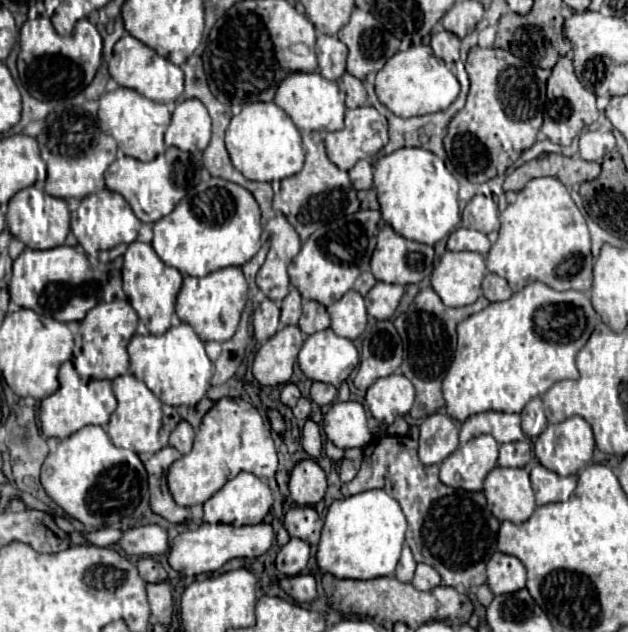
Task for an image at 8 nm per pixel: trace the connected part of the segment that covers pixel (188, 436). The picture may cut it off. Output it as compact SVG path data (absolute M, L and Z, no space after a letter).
M182 420L170 434L170 446L178 448L182 454L188 454L192 444L194 444L194 428L186 420Z

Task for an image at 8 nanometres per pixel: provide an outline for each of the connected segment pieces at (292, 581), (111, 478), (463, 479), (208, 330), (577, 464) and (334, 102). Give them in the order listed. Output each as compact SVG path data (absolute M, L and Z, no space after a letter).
M298 574L298 576L282 576L278 580L278 586L292 596L296 602L312 602L316 598L316 580L310 574Z
M84 426L58 444L42 464L41 485L46 494L72 518L86 526L116 526L140 504L146 470L134 450L118 448L110 442L102 426Z
M482 434L460 446L440 464L440 480L446 486L480 492L486 474L496 466L498 442Z
M238 266L216 270L204 278L186 276L176 300L176 314L182 322L190 324L204 342L208 340L224 342L230 340L238 328L240 314L246 304L246 292L248 292L248 284Z
M572 416L560 424L548 424L548 428L536 438L534 452L536 452L536 458L540 460L540 464L546 466L548 470L554 470L560 476L578 474L578 470L584 468L592 460L592 454L594 454L592 428L580 416Z
M294 72L282 80L278 86L274 102L292 118L298 130L318 130L318 132L334 132L344 126L344 98L342 90L338 90L336 82L322 78L318 72Z

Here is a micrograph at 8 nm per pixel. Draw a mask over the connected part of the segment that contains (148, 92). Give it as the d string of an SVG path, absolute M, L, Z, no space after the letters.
M124 34L116 46L114 46L114 56L108 64L110 76L124 88L132 88L136 92L140 92L142 96L154 100L154 102L174 102L180 98L182 90L184 90L184 74L182 70L172 64L168 58L158 56L152 48L148 48L146 44L142 44L140 40L136 40L130 34Z

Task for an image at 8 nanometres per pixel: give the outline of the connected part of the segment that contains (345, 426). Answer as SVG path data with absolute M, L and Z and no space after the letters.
M334 402L332 408L324 416L324 432L326 438L332 440L338 448L364 448L372 440L372 432L368 428L366 412L360 402Z

